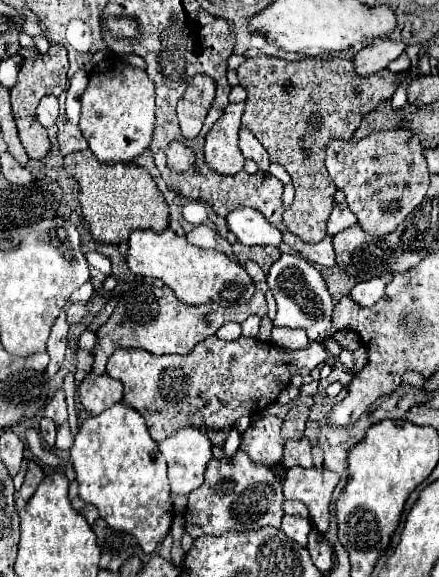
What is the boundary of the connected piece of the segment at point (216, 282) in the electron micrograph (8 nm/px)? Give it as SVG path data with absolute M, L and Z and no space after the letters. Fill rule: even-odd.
M171 228L163 232L153 230L135 230L129 234L129 250L127 250L127 266L135 276L149 276L163 280L177 298L185 304L207 304L215 302L221 306L235 306L239 302L247 302L255 284L241 264L233 262L229 256L217 250L203 250L185 240L185 236L177 236Z

